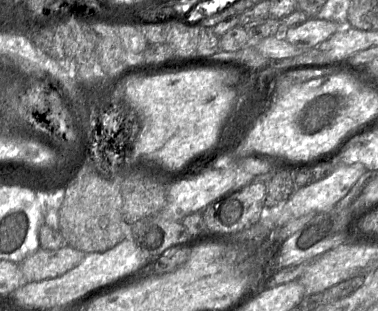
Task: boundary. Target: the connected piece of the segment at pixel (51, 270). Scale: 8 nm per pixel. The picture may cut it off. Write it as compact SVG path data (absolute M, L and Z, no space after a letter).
M68 244L56 250L40 248L18 263L24 284L58 277L80 263L84 255L85 253Z

